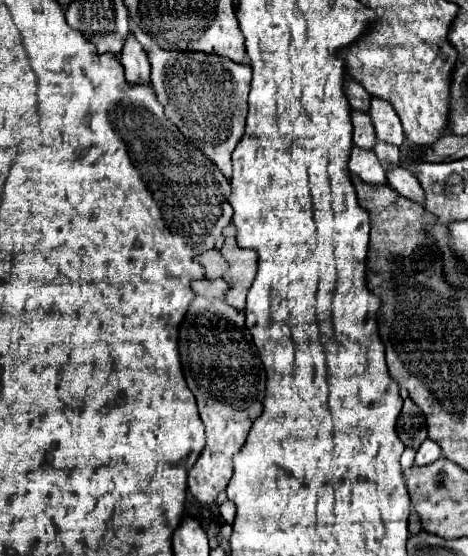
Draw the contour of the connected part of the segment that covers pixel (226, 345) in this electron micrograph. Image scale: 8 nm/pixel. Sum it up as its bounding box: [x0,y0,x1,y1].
[178,296,266,504]

